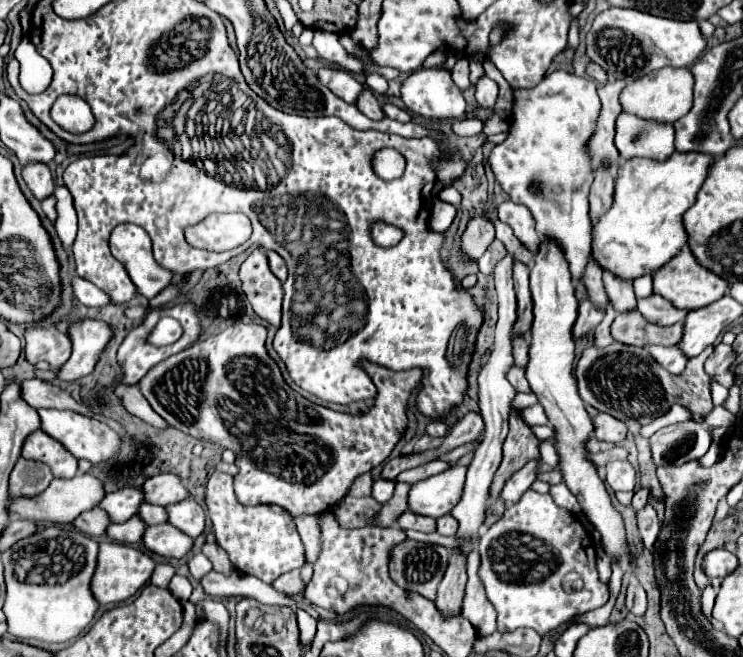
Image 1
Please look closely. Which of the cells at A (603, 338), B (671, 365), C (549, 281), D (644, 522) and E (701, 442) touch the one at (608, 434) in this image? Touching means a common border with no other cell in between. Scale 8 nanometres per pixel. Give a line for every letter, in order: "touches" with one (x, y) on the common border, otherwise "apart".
A: apart
B: apart
C: touches (593, 427)
D: apart
E: apart

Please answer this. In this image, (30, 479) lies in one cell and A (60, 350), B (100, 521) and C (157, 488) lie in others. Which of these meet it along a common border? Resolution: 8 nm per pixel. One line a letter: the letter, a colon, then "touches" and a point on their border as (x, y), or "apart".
A: apart
B: apart
C: apart

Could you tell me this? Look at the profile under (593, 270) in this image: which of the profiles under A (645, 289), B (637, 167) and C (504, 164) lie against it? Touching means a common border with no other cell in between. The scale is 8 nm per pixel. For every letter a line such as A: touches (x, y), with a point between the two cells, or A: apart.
A: apart
B: touches (597, 263)
C: touches (583, 275)

